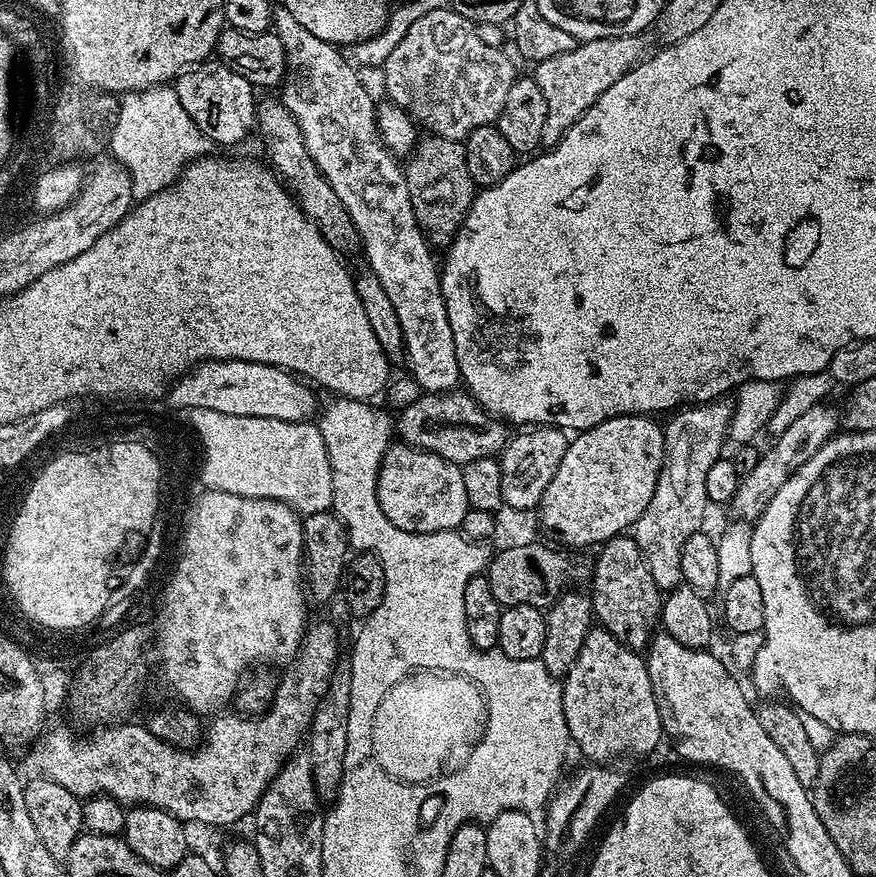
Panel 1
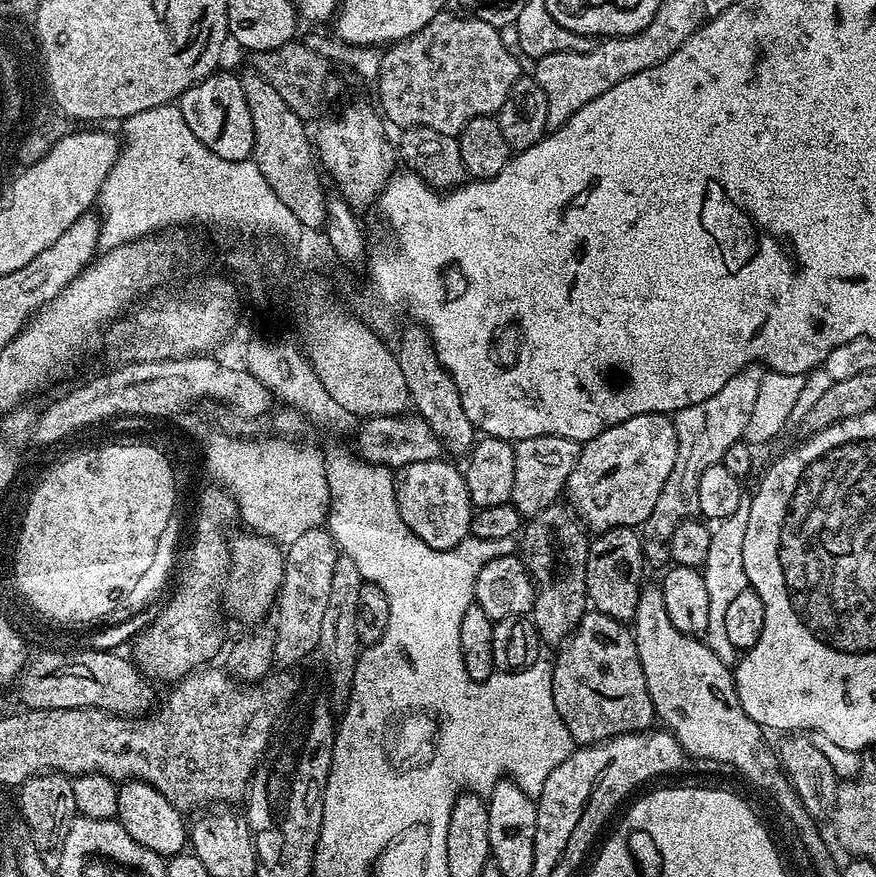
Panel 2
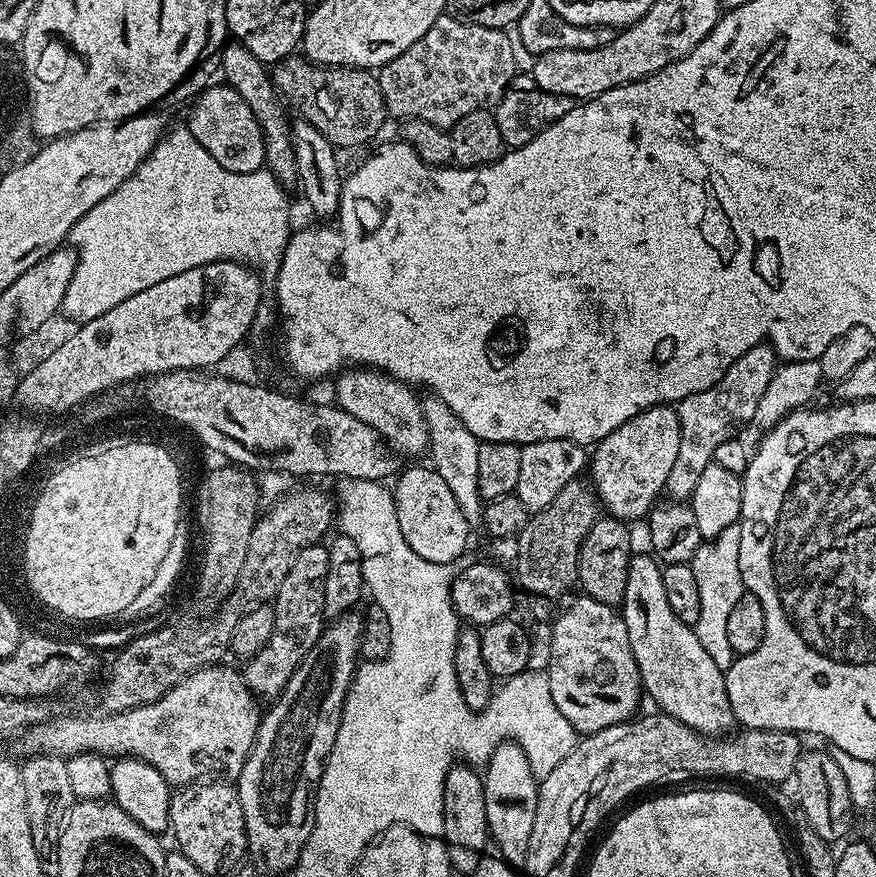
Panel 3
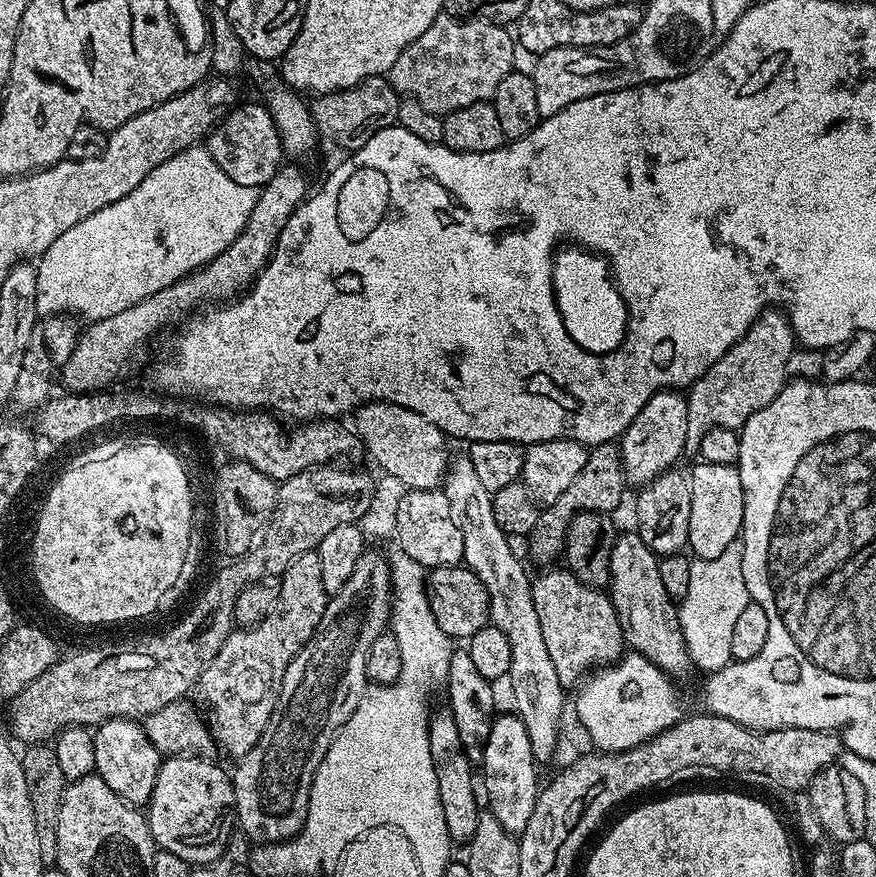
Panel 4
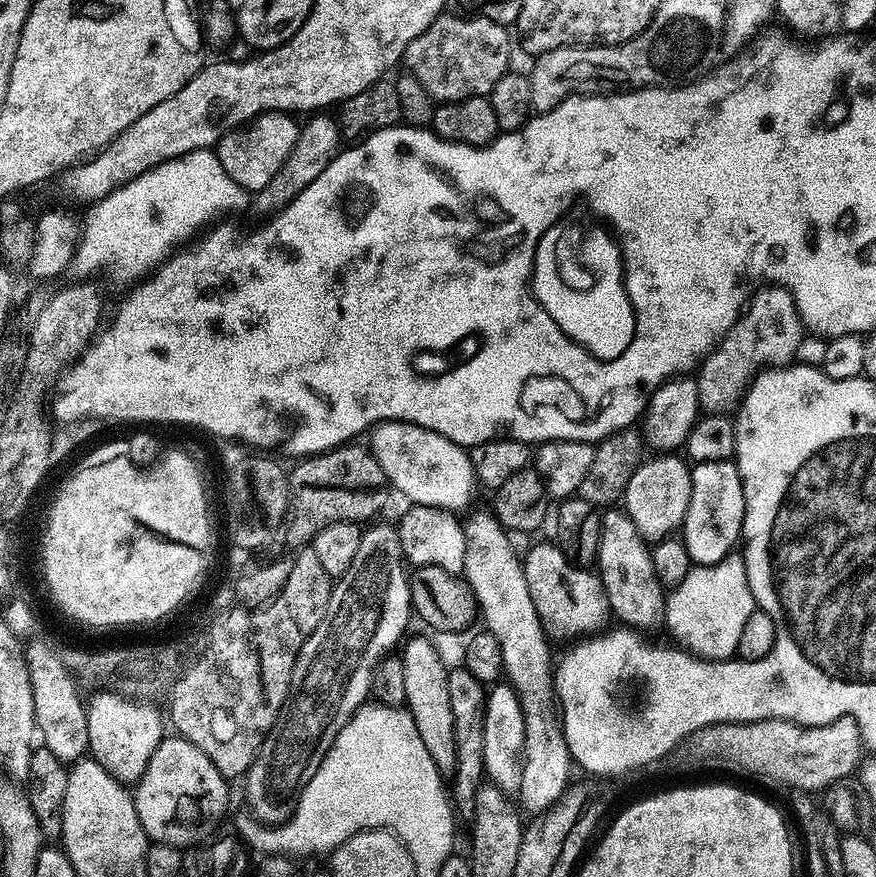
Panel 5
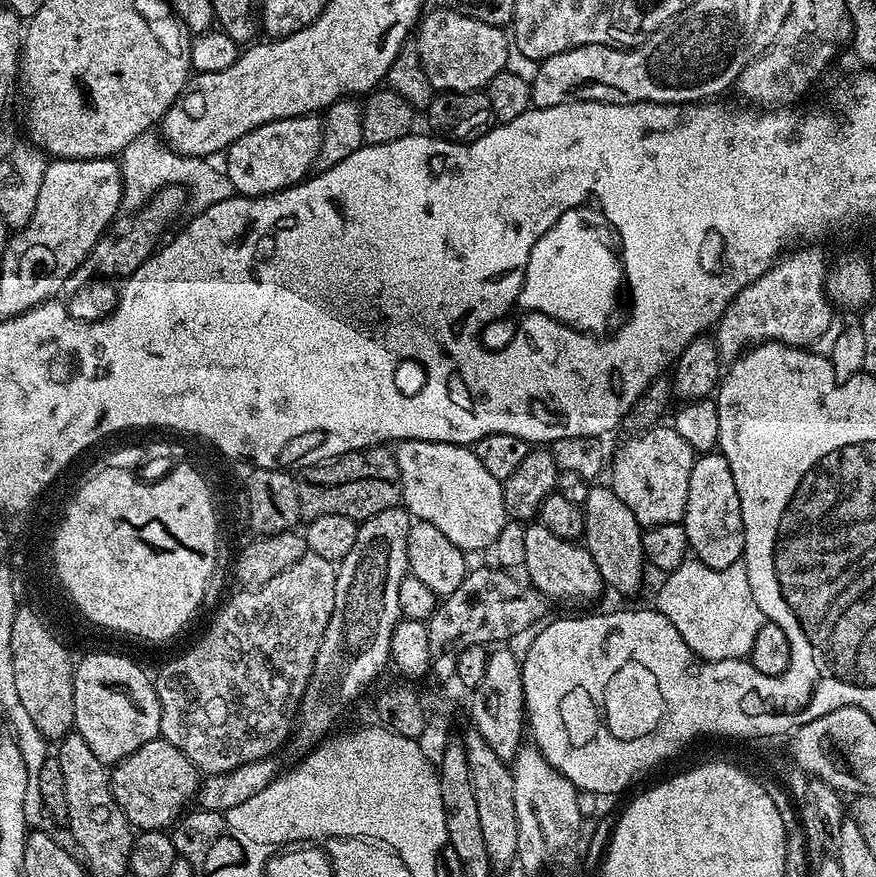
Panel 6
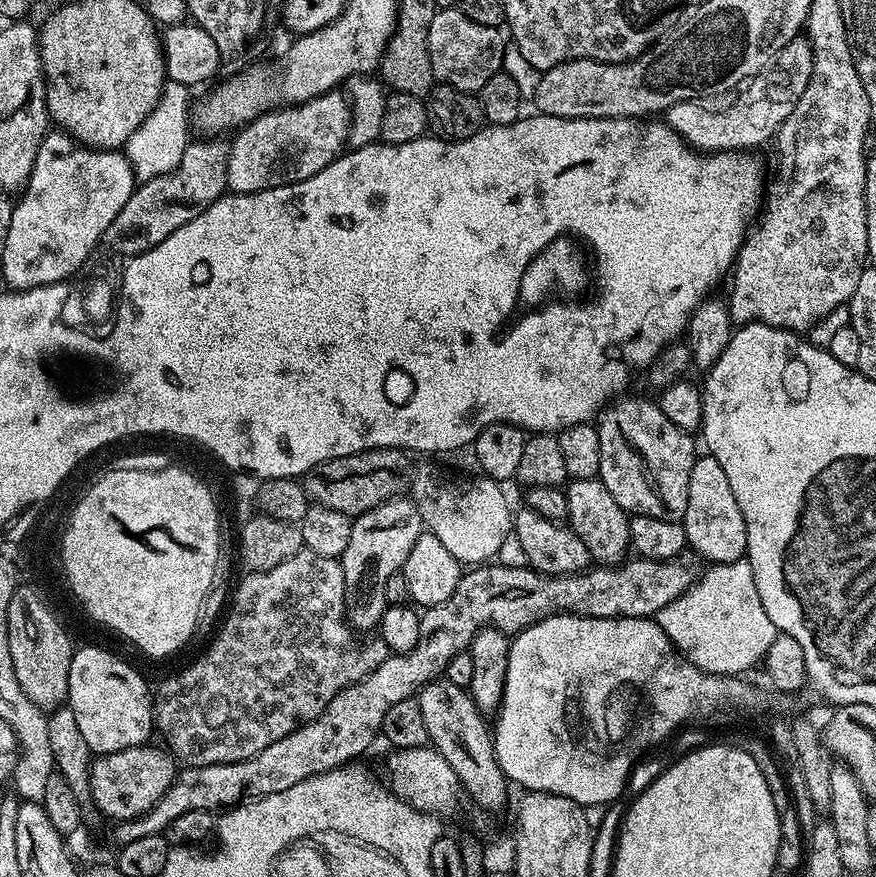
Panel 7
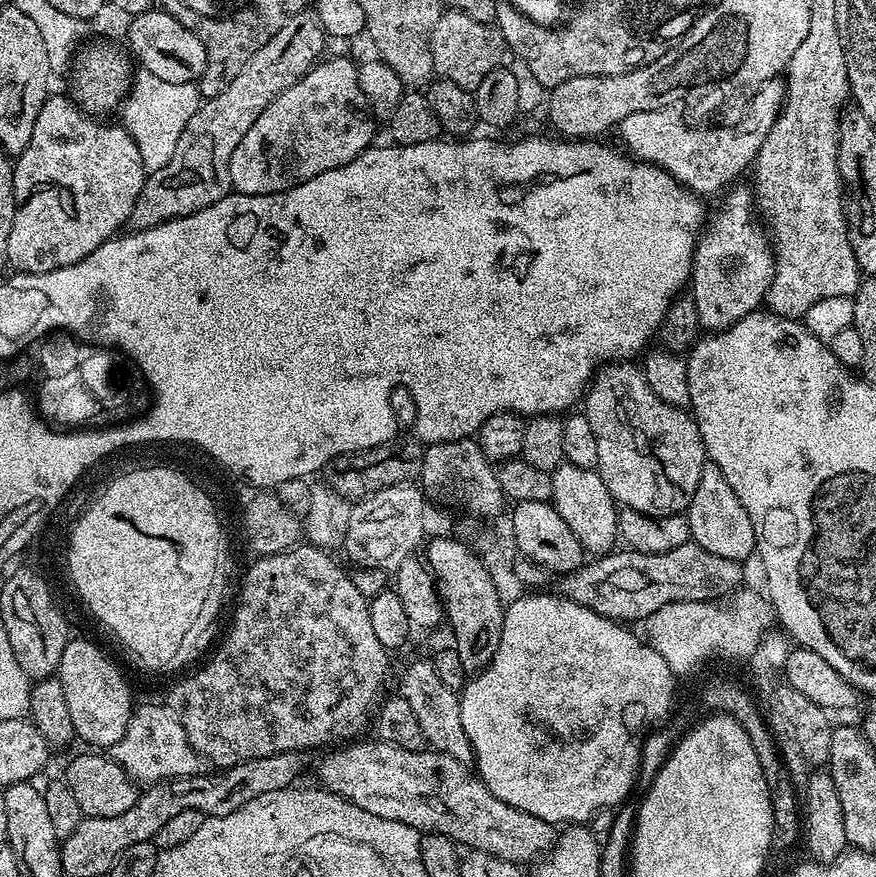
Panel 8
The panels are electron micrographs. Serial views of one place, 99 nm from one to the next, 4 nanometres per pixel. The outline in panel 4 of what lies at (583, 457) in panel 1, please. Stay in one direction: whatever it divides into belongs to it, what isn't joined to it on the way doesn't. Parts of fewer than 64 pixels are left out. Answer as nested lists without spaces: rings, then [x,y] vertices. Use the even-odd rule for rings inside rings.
[[[683,391],[655,392],[635,416],[634,422],[619,437],[620,455],[624,457],[625,479],[632,485],[648,484],[661,473],[675,467],[676,460],[685,453],[688,398]]]

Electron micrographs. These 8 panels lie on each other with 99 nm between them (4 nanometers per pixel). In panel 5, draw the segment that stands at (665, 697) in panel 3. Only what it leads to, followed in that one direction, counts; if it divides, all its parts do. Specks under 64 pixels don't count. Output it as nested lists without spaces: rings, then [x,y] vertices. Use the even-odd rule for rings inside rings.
[[[608,510],[601,515],[600,548],[596,551],[594,564],[606,590],[611,615],[615,619],[617,616],[621,625],[648,630],[644,628],[661,619],[666,592],[654,574],[649,545],[638,534],[634,522],[630,522],[627,512],[612,511],[616,510]]]

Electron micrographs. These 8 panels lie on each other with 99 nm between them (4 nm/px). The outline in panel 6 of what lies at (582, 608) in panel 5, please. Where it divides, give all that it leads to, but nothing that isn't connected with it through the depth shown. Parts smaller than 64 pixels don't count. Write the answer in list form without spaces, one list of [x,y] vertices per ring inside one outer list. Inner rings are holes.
[[[532,522],[524,528],[524,567],[527,583],[537,588],[549,601],[555,600],[596,600],[606,585],[594,558],[583,543],[558,538],[546,526]]]

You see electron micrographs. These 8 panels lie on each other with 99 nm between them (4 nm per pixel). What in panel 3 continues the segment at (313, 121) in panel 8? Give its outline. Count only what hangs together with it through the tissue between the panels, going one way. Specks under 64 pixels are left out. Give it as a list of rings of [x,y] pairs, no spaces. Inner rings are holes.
[[[223,82],[213,83],[195,97],[194,103],[186,126],[216,159],[218,166],[235,172],[258,172],[265,167],[264,135],[260,123],[250,106],[242,102],[242,94],[238,94],[236,88]]]

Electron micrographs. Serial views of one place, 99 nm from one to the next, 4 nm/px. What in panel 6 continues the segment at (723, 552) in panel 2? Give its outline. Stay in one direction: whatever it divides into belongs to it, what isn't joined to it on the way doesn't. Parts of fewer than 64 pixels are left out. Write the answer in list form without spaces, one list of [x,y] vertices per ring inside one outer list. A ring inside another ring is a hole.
[[[689,558],[682,566],[663,577],[664,585],[654,601],[655,607],[670,622],[674,622],[674,630],[682,634],[682,642],[690,646],[697,657],[704,662],[737,662],[749,655],[758,636],[758,630],[766,623],[758,602],[754,602],[754,594],[750,590],[750,582],[746,578],[746,566],[743,562],[731,564],[725,568],[711,568],[700,560]]]

